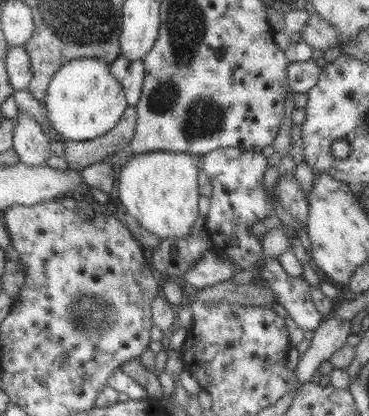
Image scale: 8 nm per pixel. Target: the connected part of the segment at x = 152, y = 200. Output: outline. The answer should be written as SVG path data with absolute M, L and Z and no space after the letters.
M153 151L131 156L120 168L119 178L115 182L113 205L119 211L130 214L150 234L157 238L186 238L191 234L193 222L197 220L197 166L195 157L187 152Z

